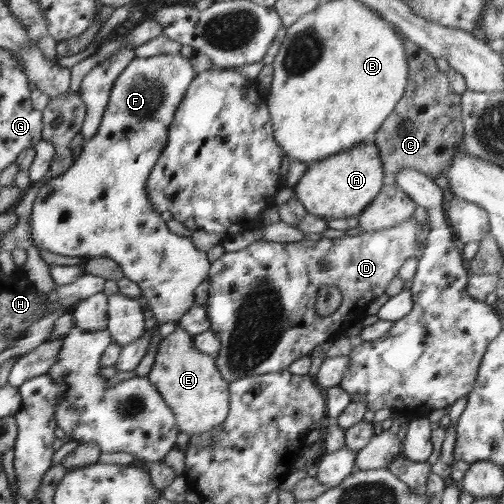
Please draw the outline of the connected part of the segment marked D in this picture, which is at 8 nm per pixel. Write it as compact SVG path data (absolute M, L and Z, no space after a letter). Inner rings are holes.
M411 216L409 220L406 220L398 226L393 226L392 228L382 229L379 231L370 231L369 233L363 232L356 236L344 235L344 237L339 237L336 239L328 239L322 237L318 241L313 241L310 239L304 239L302 242L268 242L264 240L258 240L254 243L248 245L248 247L234 252L225 252L225 254L218 258L215 262L211 263L209 268L209 298L207 300L207 310L209 315L209 321L211 322L210 330L220 339L221 347L219 350L219 355L215 358L217 359L218 370L228 382L232 382L237 378L244 378L249 376L258 376L259 374L266 373L277 373L282 369L288 369L294 361L302 358L302 354L306 356L314 346L318 344L323 344L326 340L330 340L334 336L336 330L346 330L352 326L355 322L358 322L365 316L365 310L368 305L379 296L385 293L386 286L390 284L392 278L398 276L398 270L402 267L404 262L408 258L420 258L422 256L422 251L424 250L427 234L430 232L429 222L427 219L420 223L416 223L414 216ZM324 284L332 284L340 290L342 294L342 301L338 309L327 316L318 316L314 306L316 306L316 294L320 290L320 286Z

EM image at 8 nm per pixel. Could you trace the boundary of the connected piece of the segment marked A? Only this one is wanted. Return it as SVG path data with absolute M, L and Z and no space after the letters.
M374 141L354 146L352 150L334 154L322 161L311 163L304 176L295 184L296 198L312 215L325 220L358 216L381 192L384 160Z

